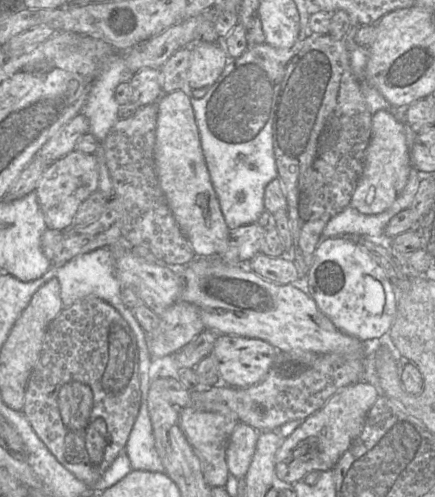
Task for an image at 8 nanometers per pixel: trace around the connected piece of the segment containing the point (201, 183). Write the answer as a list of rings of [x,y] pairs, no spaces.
[[[182,90],[163,93],[159,100],[154,165],[167,204],[198,257],[219,256],[230,229],[221,212],[201,147],[189,96]]]

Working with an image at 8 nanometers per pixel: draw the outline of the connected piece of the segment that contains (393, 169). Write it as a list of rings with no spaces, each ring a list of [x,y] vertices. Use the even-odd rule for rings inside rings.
[[[377,111],[372,116],[372,133],[364,168],[350,205],[362,214],[379,214],[387,210],[404,189],[412,167],[404,126],[388,111]]]

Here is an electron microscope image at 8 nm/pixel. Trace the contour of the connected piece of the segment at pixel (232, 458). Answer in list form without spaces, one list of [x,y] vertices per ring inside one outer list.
[[[239,422],[235,427],[226,452],[229,473],[237,479],[244,478],[251,464],[259,432]]]

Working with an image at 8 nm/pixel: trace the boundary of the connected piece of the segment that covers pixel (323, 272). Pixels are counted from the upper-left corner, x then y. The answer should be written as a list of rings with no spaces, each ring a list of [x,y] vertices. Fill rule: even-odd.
[[[329,237],[318,244],[311,268],[300,284],[334,326],[361,342],[388,334],[397,312],[393,284],[385,270],[350,237]]]

